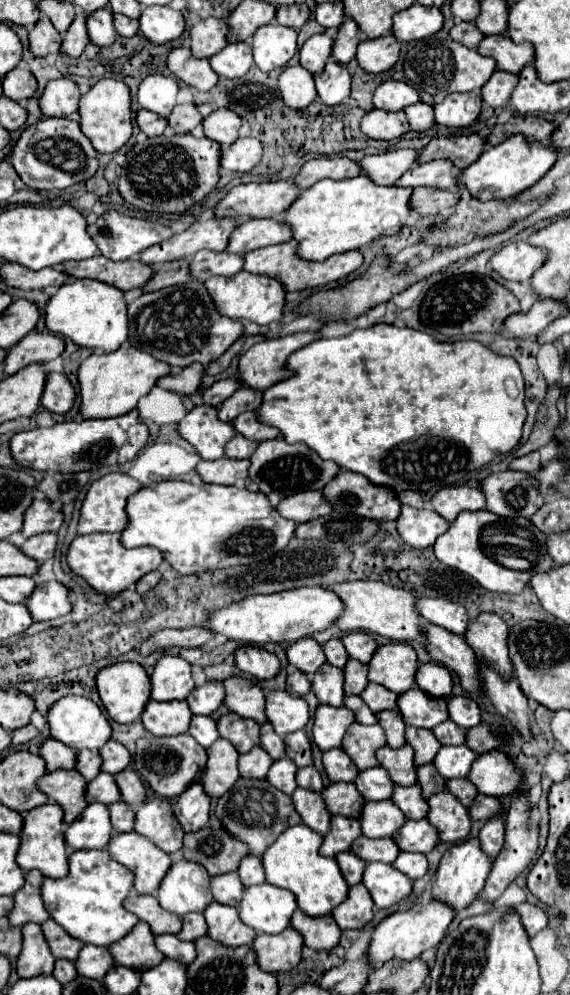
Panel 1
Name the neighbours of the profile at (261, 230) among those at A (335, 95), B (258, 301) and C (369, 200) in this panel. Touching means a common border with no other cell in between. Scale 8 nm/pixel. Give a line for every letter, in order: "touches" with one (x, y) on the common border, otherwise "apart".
A: apart
B: apart
C: touches (289, 226)

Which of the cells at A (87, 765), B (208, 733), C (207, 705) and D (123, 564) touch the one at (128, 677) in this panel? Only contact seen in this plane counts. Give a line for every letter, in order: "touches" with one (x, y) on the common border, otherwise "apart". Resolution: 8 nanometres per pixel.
A: apart
B: apart
C: apart
D: apart

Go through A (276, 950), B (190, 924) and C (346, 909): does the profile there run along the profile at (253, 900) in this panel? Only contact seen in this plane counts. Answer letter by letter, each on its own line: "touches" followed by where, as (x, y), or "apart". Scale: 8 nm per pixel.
A: touches (271, 933)
B: apart
C: apart

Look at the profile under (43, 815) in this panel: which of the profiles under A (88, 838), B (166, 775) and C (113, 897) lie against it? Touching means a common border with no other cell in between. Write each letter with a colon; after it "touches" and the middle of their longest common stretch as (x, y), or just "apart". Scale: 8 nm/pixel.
A: touches (64, 840)
B: apart
C: touches (67, 870)

